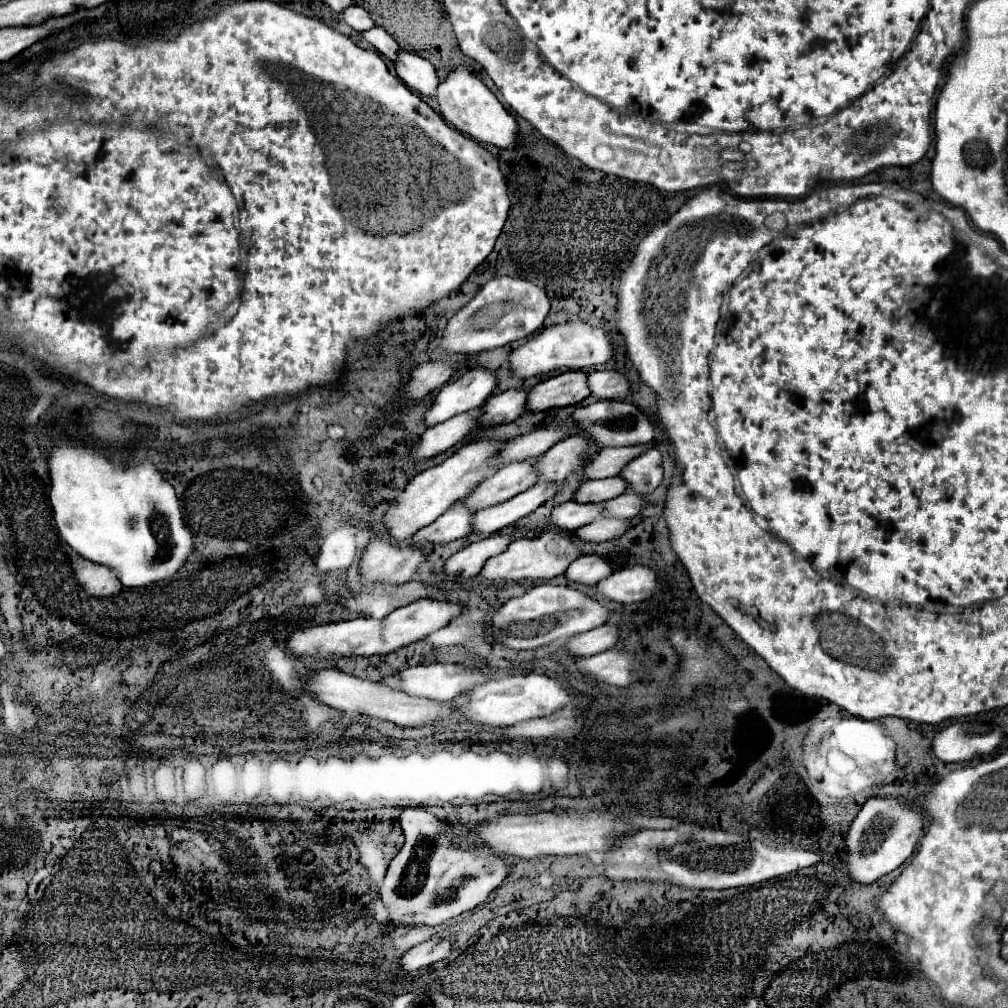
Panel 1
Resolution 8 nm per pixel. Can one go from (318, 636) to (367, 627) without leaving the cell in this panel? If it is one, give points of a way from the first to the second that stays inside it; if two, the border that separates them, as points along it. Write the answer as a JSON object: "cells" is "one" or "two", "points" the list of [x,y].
{"cells":"one","points":[[343,633]]}

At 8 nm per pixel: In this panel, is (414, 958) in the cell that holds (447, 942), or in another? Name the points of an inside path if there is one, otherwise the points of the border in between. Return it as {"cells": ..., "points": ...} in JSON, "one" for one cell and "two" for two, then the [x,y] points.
{"cells":"one","points":[[427,958]]}

